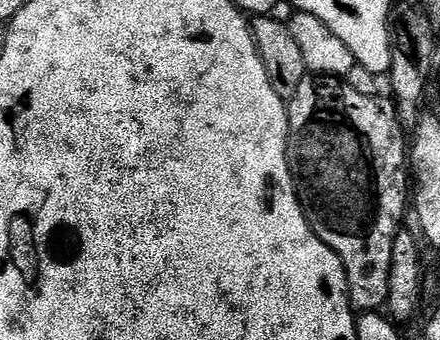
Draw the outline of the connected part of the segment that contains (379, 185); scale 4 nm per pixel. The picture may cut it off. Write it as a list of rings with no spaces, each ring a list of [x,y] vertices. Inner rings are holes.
[[[307,76],[299,84],[295,96],[288,99],[289,111],[289,149],[292,161],[295,163],[295,178],[299,183],[299,193],[307,207],[307,213],[313,230],[341,258],[347,272],[349,281],[349,298],[354,307],[361,312],[377,312],[388,303],[391,292],[391,258],[395,252],[395,238],[403,229],[401,222],[405,218],[405,209],[411,206],[411,170],[407,165],[407,134],[402,130],[400,120],[397,118],[397,110],[394,103],[388,97],[372,98],[363,96],[348,81],[340,78],[327,78],[324,76]]]

